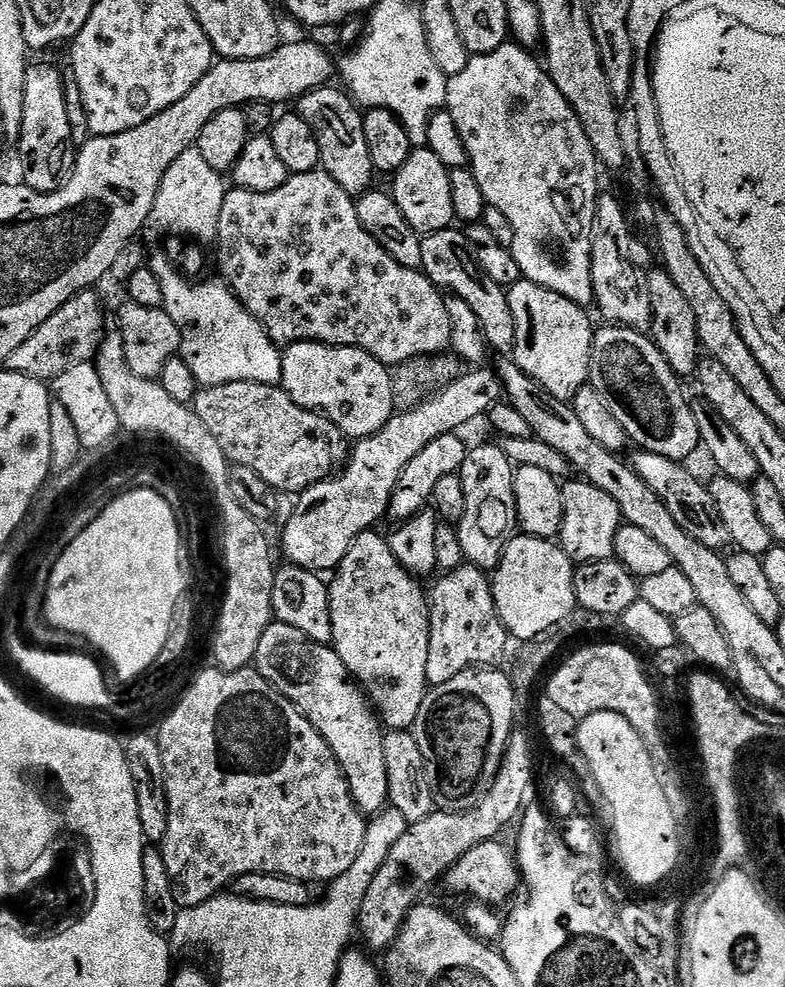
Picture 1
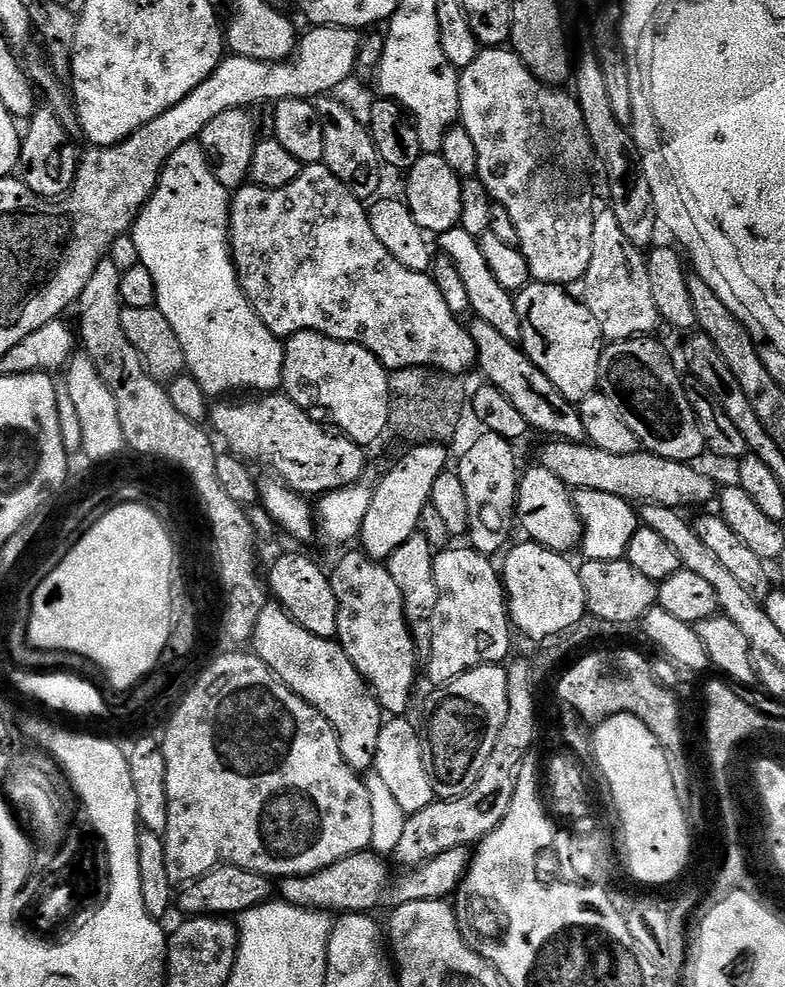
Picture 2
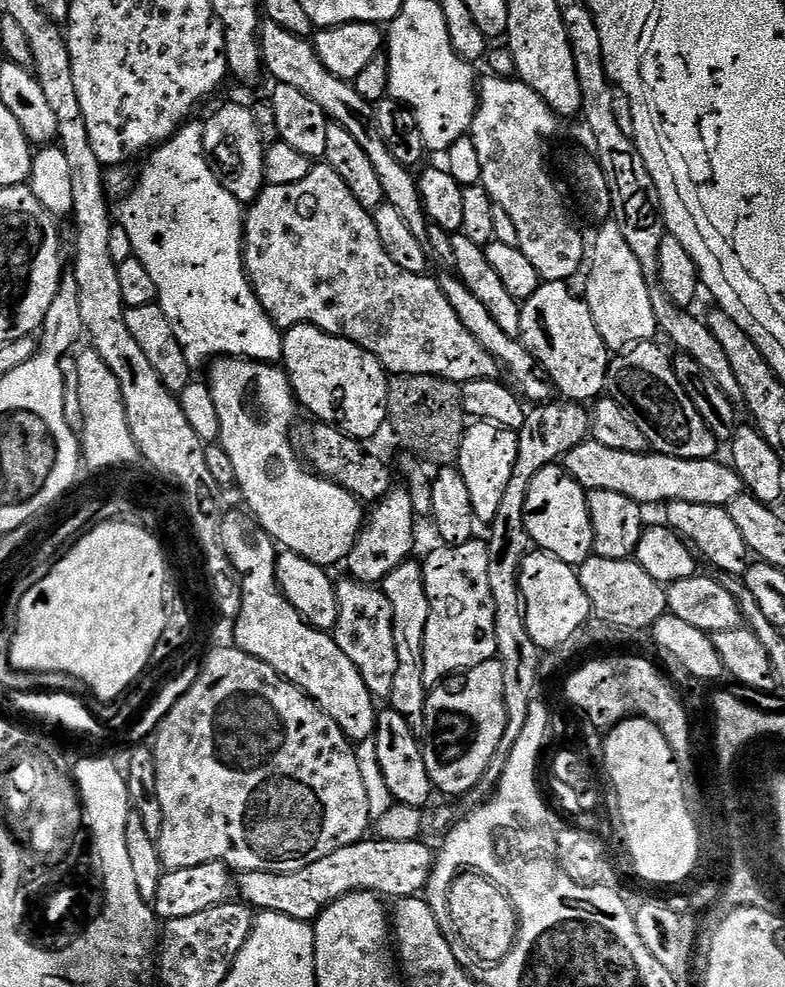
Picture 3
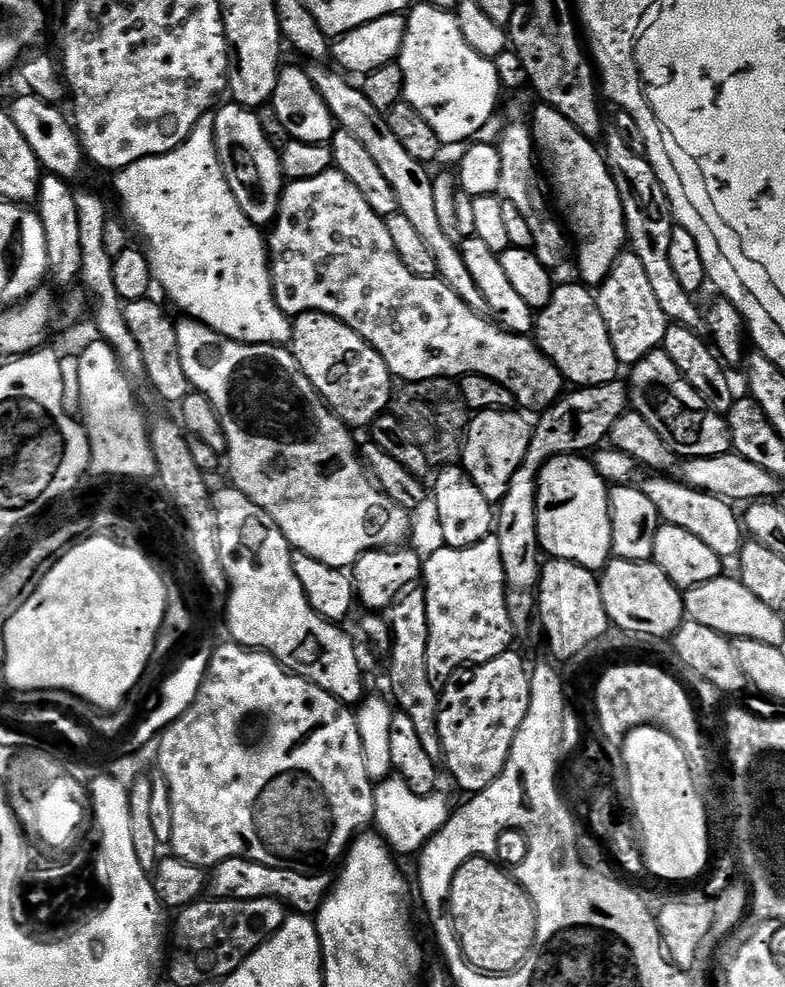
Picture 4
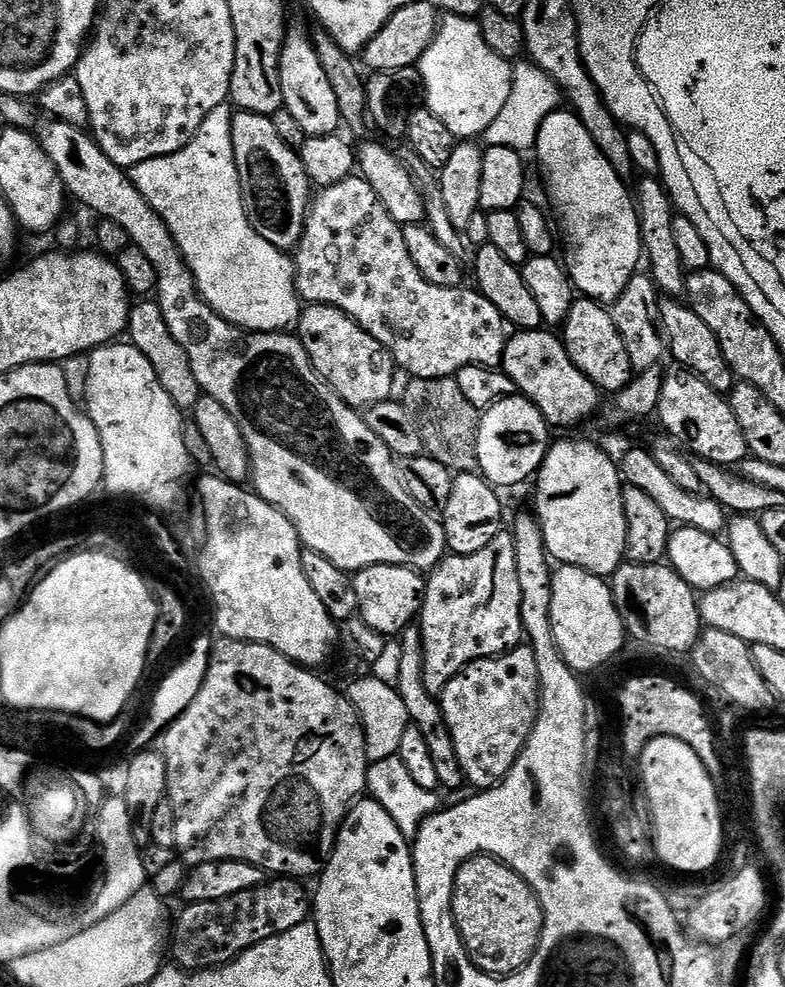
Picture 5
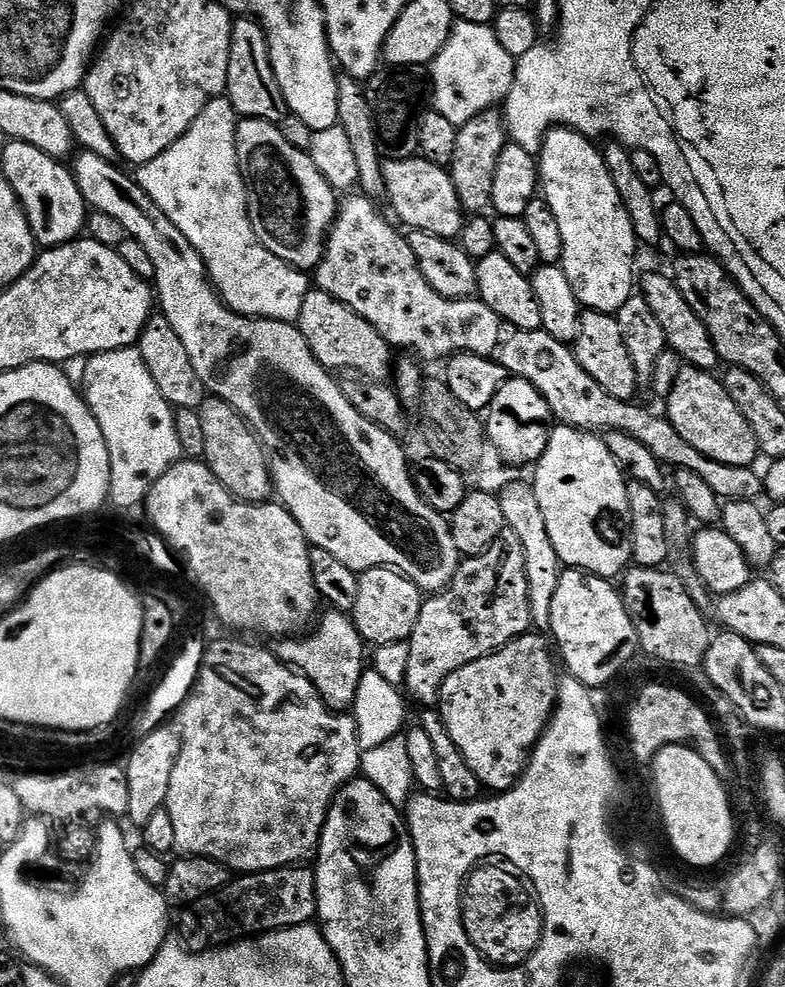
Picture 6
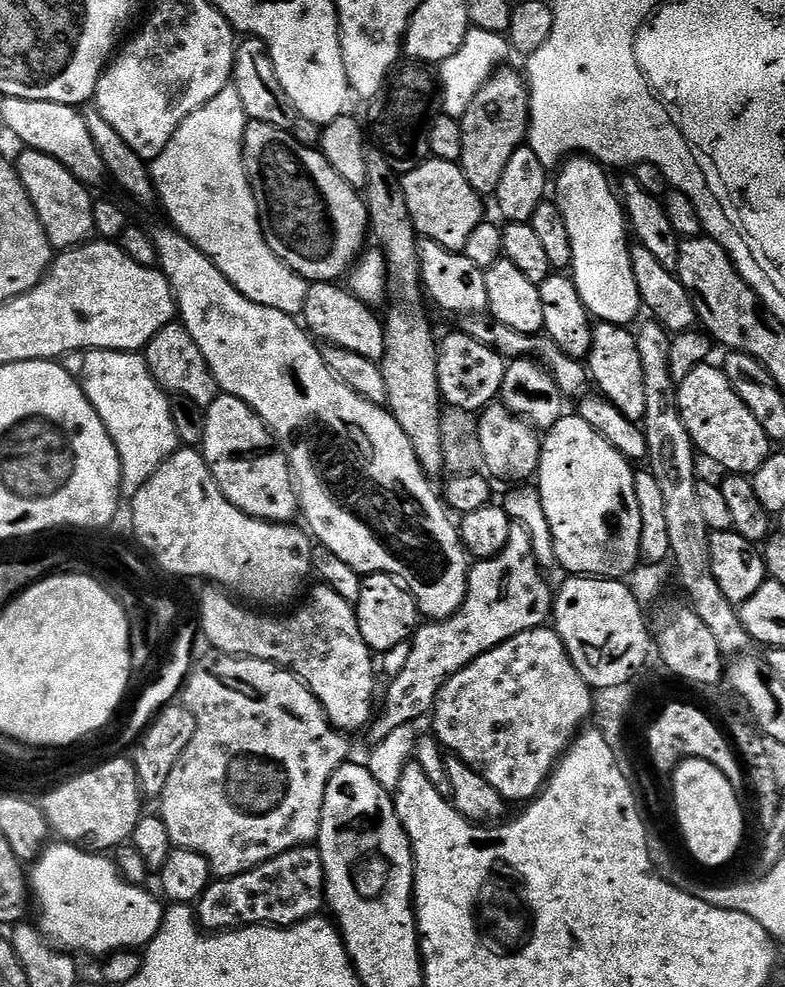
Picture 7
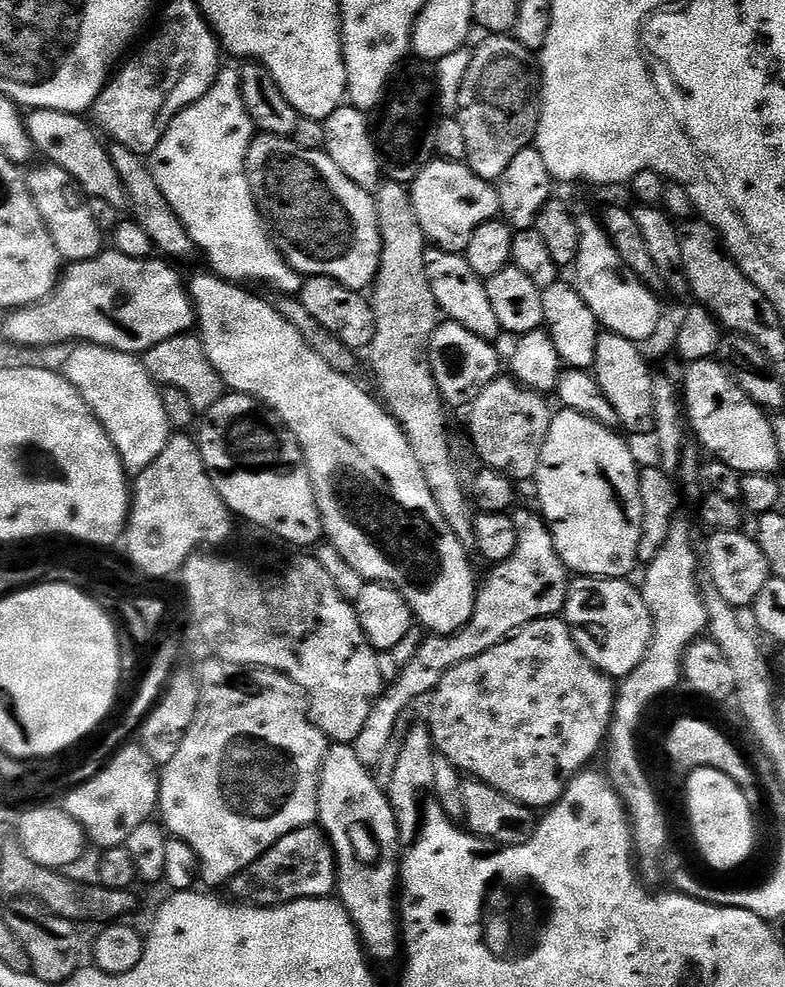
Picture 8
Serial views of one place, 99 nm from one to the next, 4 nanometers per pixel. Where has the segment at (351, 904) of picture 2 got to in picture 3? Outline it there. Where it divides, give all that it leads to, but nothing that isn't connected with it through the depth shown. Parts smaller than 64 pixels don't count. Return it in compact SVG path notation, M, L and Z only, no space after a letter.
M365 838L356 844L342 846L342 850L334 850L334 854L306 866L306 870L241 872L238 896L243 903L260 912L277 912L295 920L312 922L335 900L341 900L351 892L375 892L381 898L403 898L423 893L432 876L433 861L433 849L428 849L420 840L390 842Z

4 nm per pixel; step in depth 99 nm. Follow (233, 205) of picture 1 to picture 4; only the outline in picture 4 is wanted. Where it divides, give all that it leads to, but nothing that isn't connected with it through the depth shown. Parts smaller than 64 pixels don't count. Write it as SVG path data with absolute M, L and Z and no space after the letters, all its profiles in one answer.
M329 170L320 174L318 178L291 181L284 189L284 197L280 200L280 215L276 217L270 231L272 231L272 236L270 232L266 243L272 266L272 285L276 291L278 306L283 312L290 318L301 316L303 312L321 312L346 322L346 326L350 326L350 330L354 330L354 334L358 334L370 346L374 346L374 350L378 350L378 354L382 354L386 366L397 381L411 382L413 380L485 376L502 386L506 386L506 390L510 390L510 394L514 394L516 404L521 409L529 408L529 410L524 410L529 413L533 412L532 414L545 412L547 408L565 395L566 381L564 375L560 373L558 366L554 366L554 362L532 336L518 336L514 332L505 332L499 324L493 322L487 315L470 310L470 306L466 306L466 302L462 302L462 298L458 298L458 294L454 294L454 290L450 290L450 286L445 280L436 276L410 274L410 270L406 270L406 265L402 263L402 258L398 256L398 250L394 248L394 241L390 238L387 219L379 216L374 210L370 210L370 202L366 202L366 198L362 198L358 186L354 186L354 182L350 182L350 178L346 178L346 174Z

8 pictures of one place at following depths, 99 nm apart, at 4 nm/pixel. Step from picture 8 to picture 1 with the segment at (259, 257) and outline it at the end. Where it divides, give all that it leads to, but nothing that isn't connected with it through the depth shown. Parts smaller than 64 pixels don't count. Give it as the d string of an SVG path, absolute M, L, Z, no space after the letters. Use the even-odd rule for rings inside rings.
M195 146L186 150L166 170L160 183L158 194L154 198L152 213L148 215L148 224L156 232L169 232L172 236L193 236L196 240L215 241L218 230L218 218L222 214L222 202L226 191L226 180L202 158ZM164 256L151 261L150 266L158 274L158 282L162 282L164 309L170 318L174 318L174 326L178 326L183 358L190 370L194 370L194 378L200 388L234 382L280 384L281 349L269 338L264 327L240 305L240 300L223 279L191 284L188 281L191 279L179 267L171 268Z

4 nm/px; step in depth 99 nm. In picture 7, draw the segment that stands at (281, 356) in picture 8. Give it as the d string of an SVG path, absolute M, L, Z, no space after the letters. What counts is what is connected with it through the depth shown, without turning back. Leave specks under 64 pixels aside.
M165 226L161 232L151 233L152 243L156 245L156 258L158 267L164 273L165 278L170 282L172 293L176 299L176 310L179 323L194 338L198 344L198 350L202 350L202 358L206 358L206 366L210 366L210 374L214 374L216 387L221 393L242 398L262 418L262 422L272 433L273 441L278 445L279 451L283 452L288 460L288 466L292 469L292 479L296 482L296 495L300 497L300 516L306 525L307 531L314 537L315 543L319 547L330 550L346 562L354 571L367 574L370 572L385 572L401 581L408 593L416 600L416 605L420 608L421 617L429 621L444 620L452 616L462 606L464 595L468 589L468 569L470 567L470 557L464 551L464 545L460 543L460 533L449 509L446 507L441 493L432 489L433 481L422 469L420 463L416 461L414 446L410 446L410 438L406 438L402 426L387 407L379 404L372 404L366 398L362 398L350 386L346 386L326 366L322 358L320 348L314 343L313 337L298 323L297 317L282 314L282 310L270 310L270 306L258 306L258 302L250 302L238 289L230 283L214 266L214 262L208 259L208 255L202 250L198 250L185 236L181 236L175 228Z

